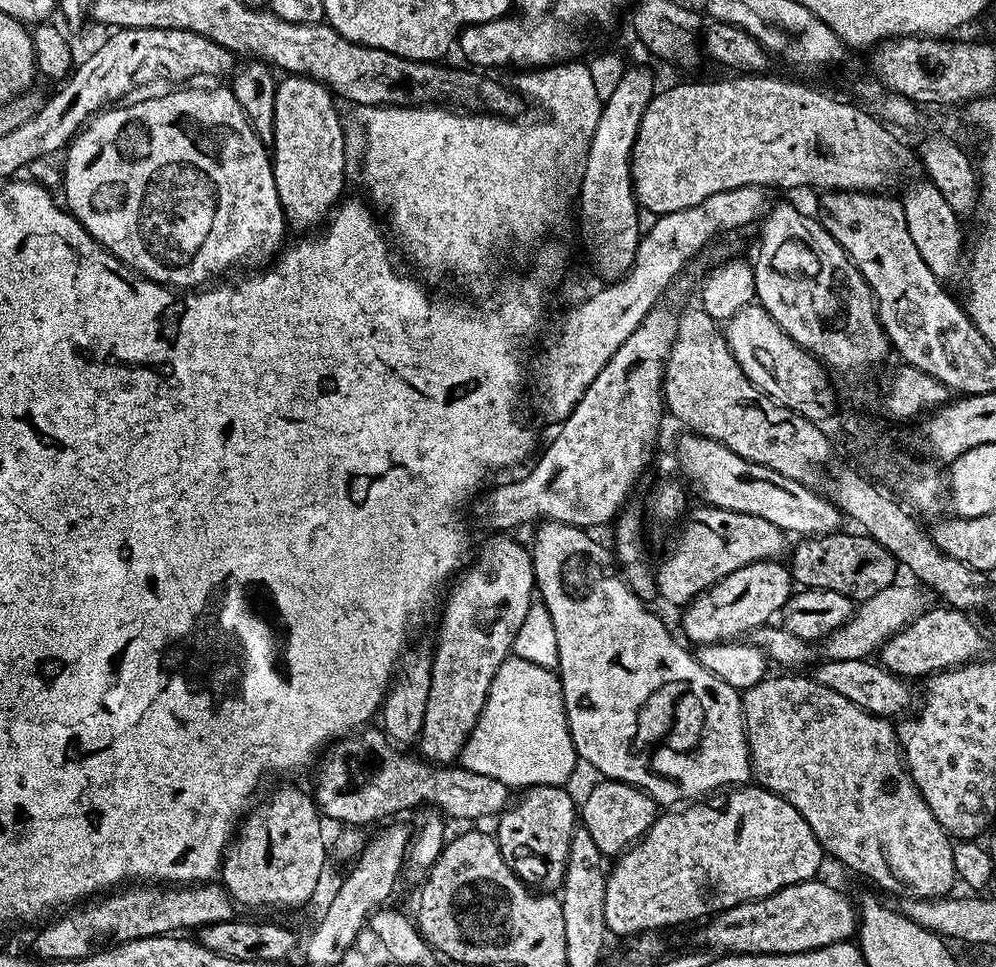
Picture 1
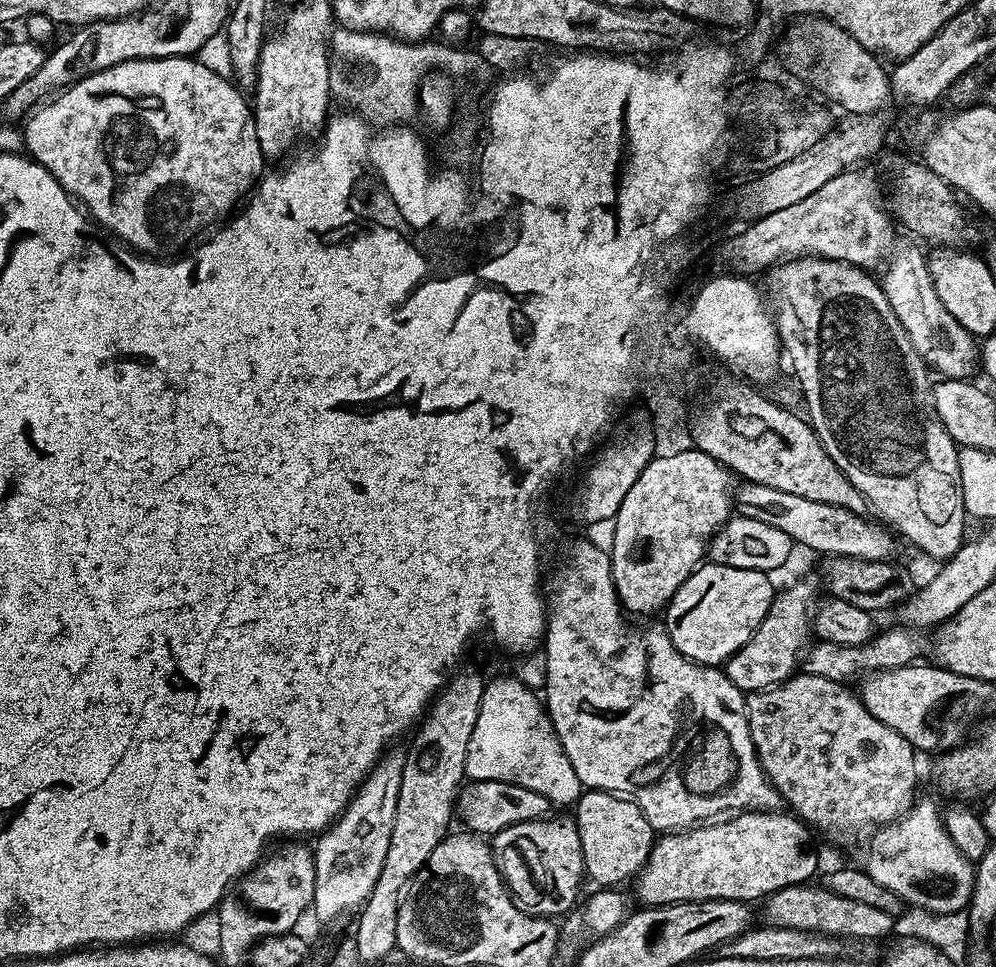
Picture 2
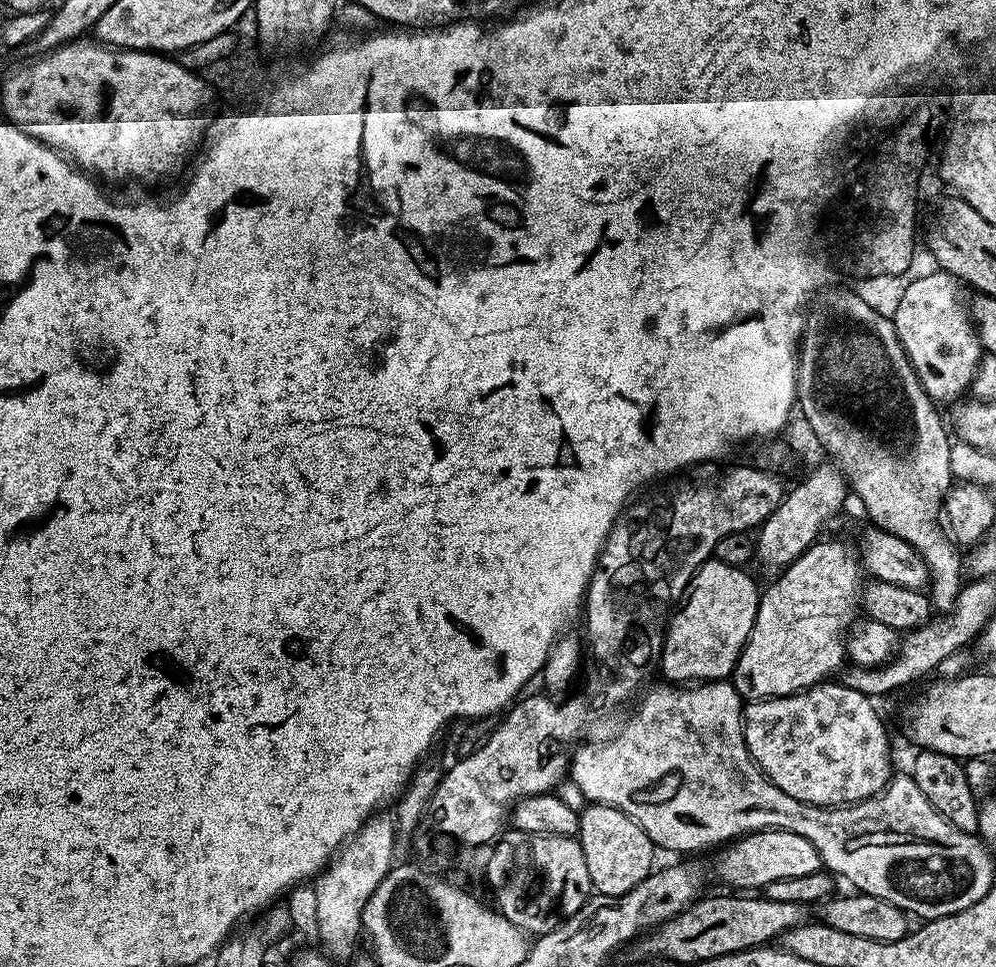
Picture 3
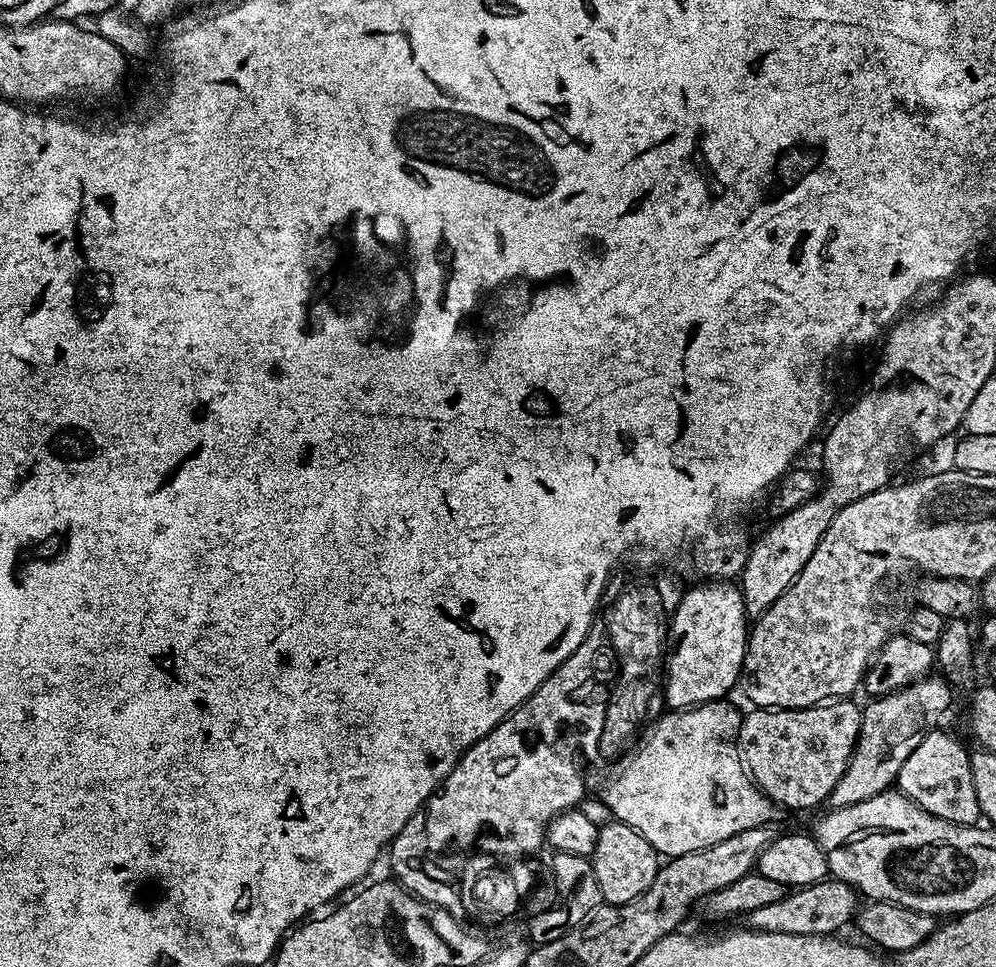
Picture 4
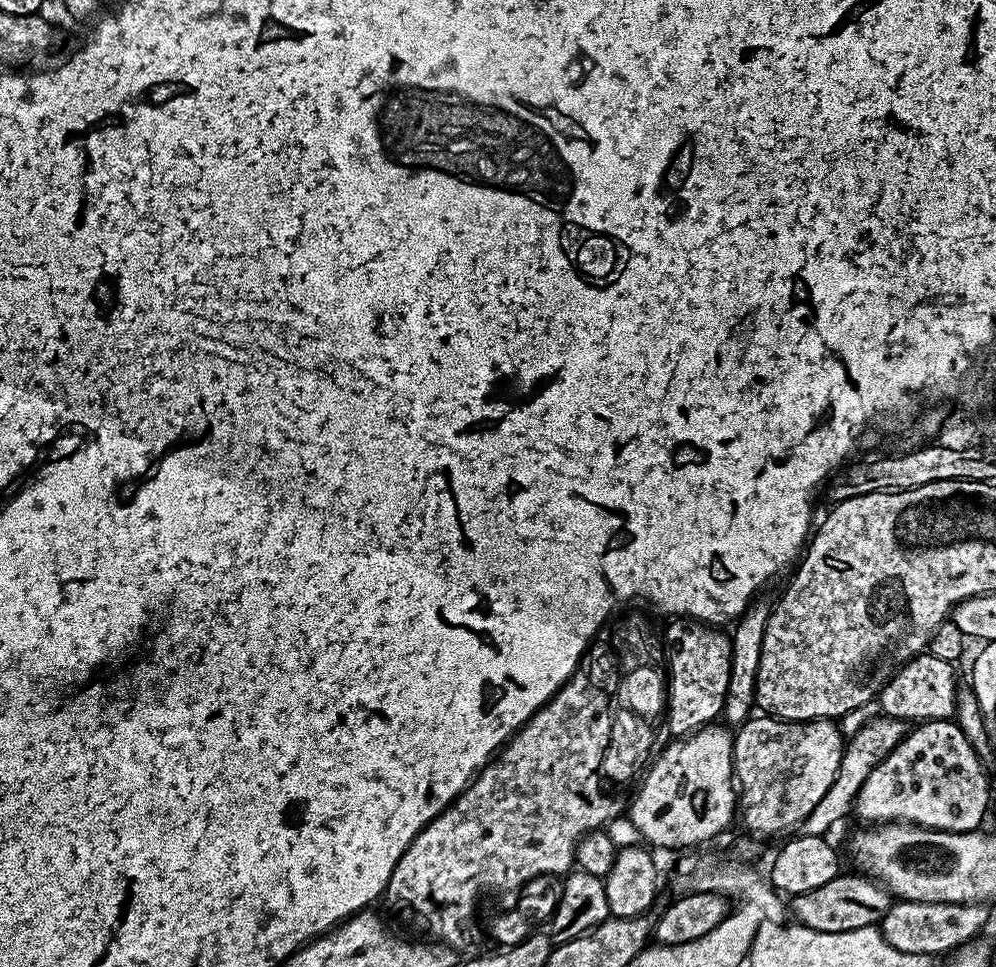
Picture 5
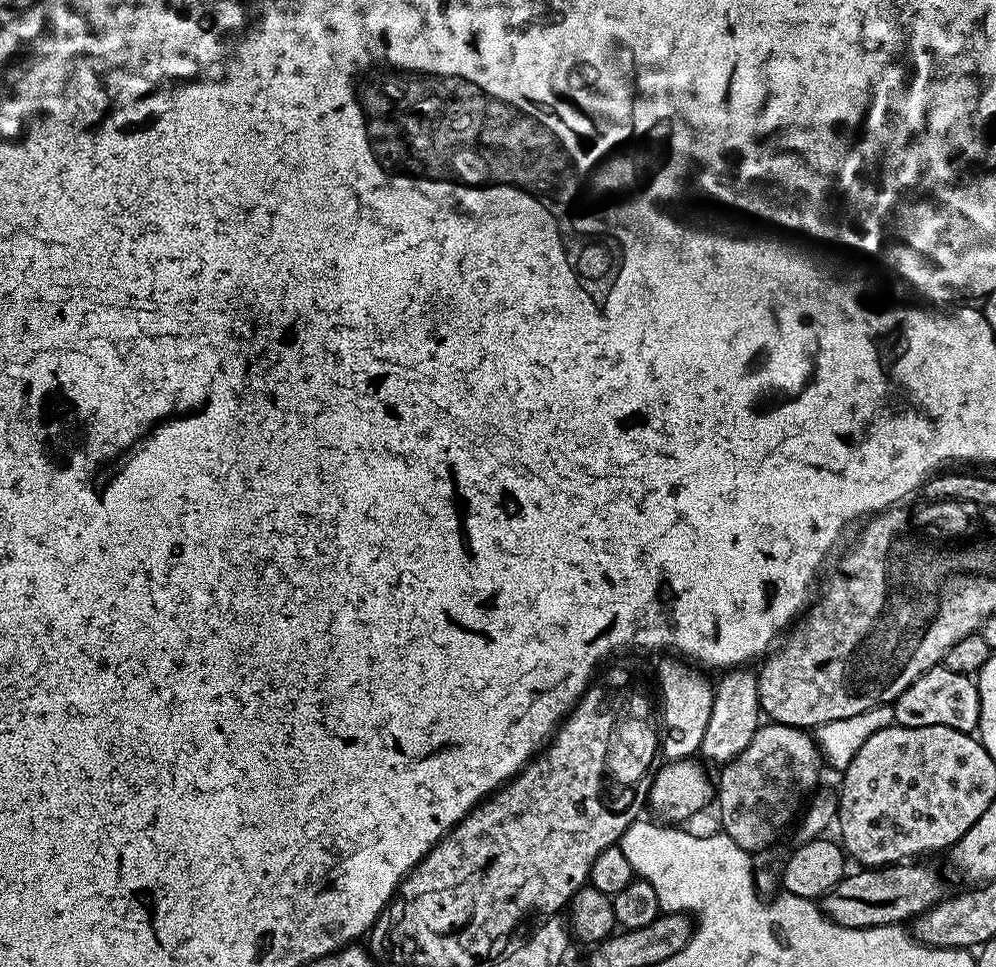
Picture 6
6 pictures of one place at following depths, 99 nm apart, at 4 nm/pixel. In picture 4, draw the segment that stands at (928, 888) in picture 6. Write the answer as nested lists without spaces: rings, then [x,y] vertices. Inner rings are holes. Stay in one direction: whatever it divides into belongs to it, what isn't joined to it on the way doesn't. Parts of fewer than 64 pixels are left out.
[[[825,878],[816,884],[797,887],[788,895],[770,902],[770,906],[758,906],[746,916],[747,927],[757,932],[798,934],[799,936],[831,937],[844,923],[851,921],[858,911],[858,893],[849,884],[835,878]]]

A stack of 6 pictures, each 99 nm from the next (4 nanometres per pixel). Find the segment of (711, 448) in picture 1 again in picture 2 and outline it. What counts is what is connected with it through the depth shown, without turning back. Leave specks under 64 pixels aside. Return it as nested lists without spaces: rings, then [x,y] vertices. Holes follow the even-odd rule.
[[[745,483],[744,489],[739,489],[738,500],[745,504],[743,515],[753,516],[755,520],[766,522],[778,530],[782,530],[797,545],[809,548],[812,552],[824,552],[831,556],[849,556],[863,560],[892,560],[895,557],[896,542],[885,527],[879,523],[871,524],[861,513],[851,512],[842,506],[830,506],[826,502],[810,502],[810,498],[798,498],[798,494],[786,494],[782,490],[767,488],[765,484]]]

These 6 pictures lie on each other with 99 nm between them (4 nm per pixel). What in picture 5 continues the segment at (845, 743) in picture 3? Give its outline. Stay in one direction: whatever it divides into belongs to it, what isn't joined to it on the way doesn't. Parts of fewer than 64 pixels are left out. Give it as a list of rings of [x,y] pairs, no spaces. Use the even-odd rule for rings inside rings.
[[[756,714],[739,725],[735,729],[732,741],[732,770],[735,783],[738,785],[738,820],[739,823],[744,823],[744,828],[748,831],[745,833],[763,838],[762,836],[776,836],[779,832],[789,831],[788,833],[791,833],[800,825],[806,818],[806,814],[810,814],[810,810],[814,810],[814,806],[818,806],[818,802],[822,802],[822,794],[826,794],[826,790],[830,790],[830,786],[838,774],[838,766],[842,762],[845,743],[846,737],[840,731],[839,723],[836,720],[778,720],[775,716]]]

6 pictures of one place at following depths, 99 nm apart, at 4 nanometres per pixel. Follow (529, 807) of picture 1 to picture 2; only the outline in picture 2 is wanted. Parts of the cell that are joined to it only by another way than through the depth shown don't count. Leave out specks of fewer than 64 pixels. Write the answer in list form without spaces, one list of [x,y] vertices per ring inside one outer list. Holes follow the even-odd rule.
[[[552,814],[547,818],[514,824],[496,833],[494,846],[498,852],[499,850],[504,852],[507,848],[516,848],[517,854],[520,855],[521,860],[525,863],[525,870],[532,875],[533,882],[544,891],[539,894],[538,900],[532,900],[528,903],[524,902],[522,906],[524,911],[549,918],[560,918],[572,908],[570,906],[575,902],[576,895],[580,892],[580,887],[586,884],[584,859],[582,858],[582,842],[578,838],[575,819],[568,817],[567,820],[564,816]]]

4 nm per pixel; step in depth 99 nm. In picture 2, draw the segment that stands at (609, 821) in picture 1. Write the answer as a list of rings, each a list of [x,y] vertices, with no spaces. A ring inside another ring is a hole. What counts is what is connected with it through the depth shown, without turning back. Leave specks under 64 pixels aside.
[[[595,790],[581,791],[580,799],[574,805],[574,819],[578,838],[582,842],[582,858],[587,879],[596,886],[620,886],[623,880],[631,881],[648,861],[654,843],[654,829],[642,814],[642,810],[627,796],[615,792],[598,792]]]

